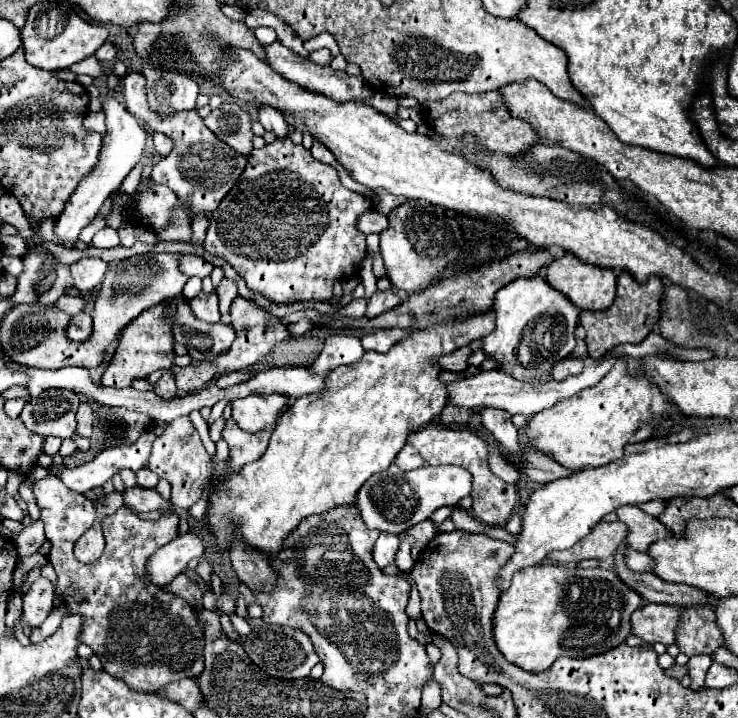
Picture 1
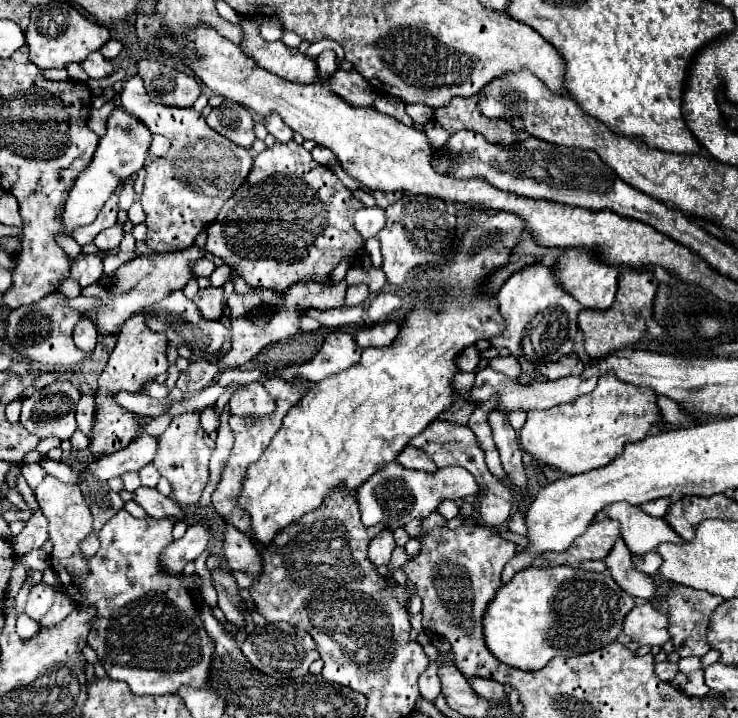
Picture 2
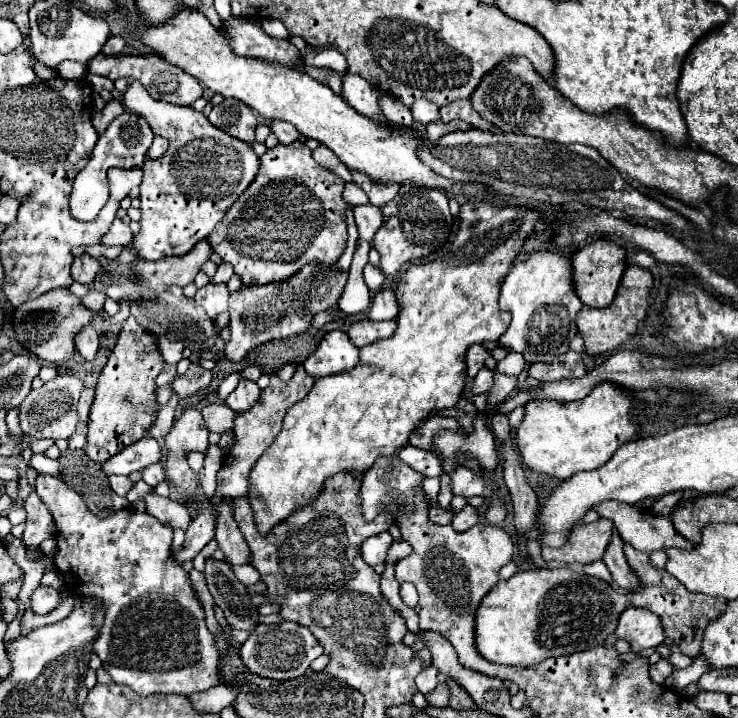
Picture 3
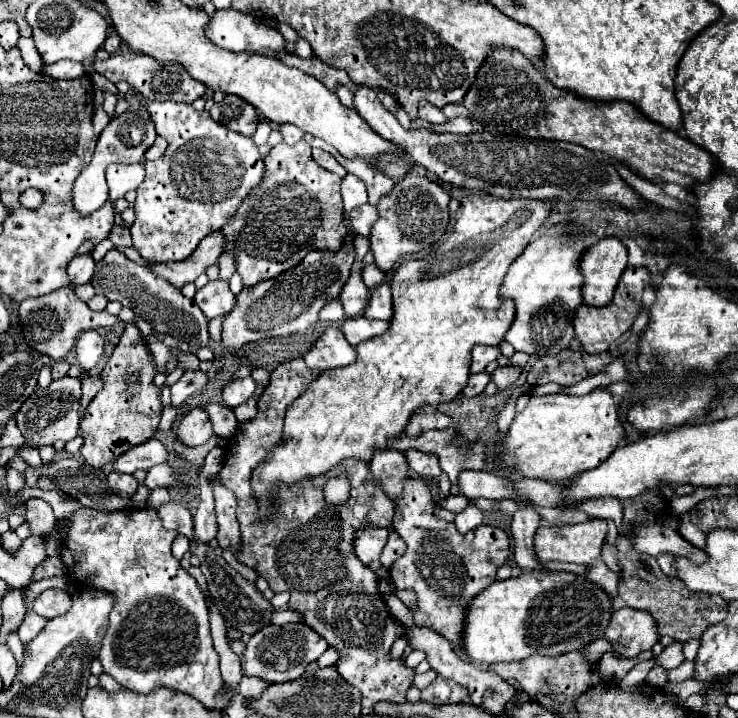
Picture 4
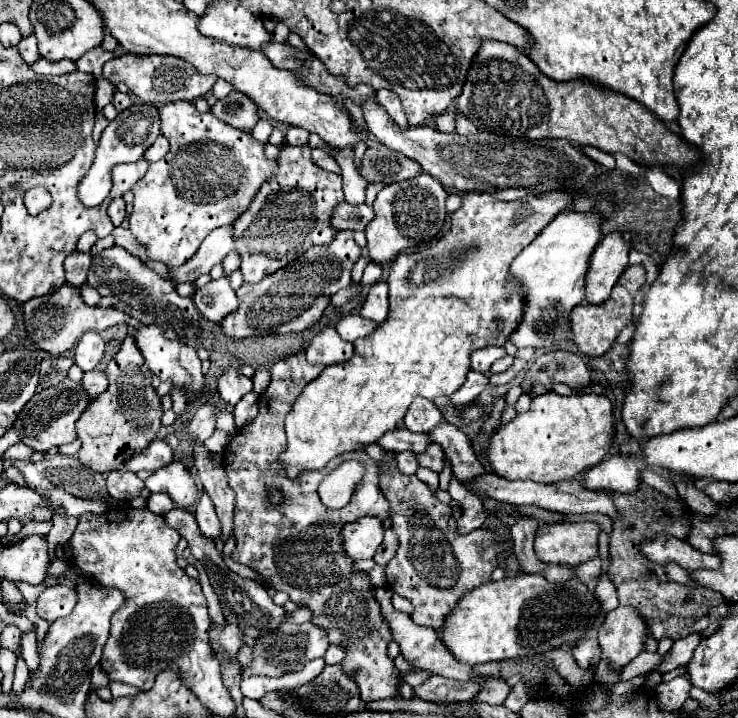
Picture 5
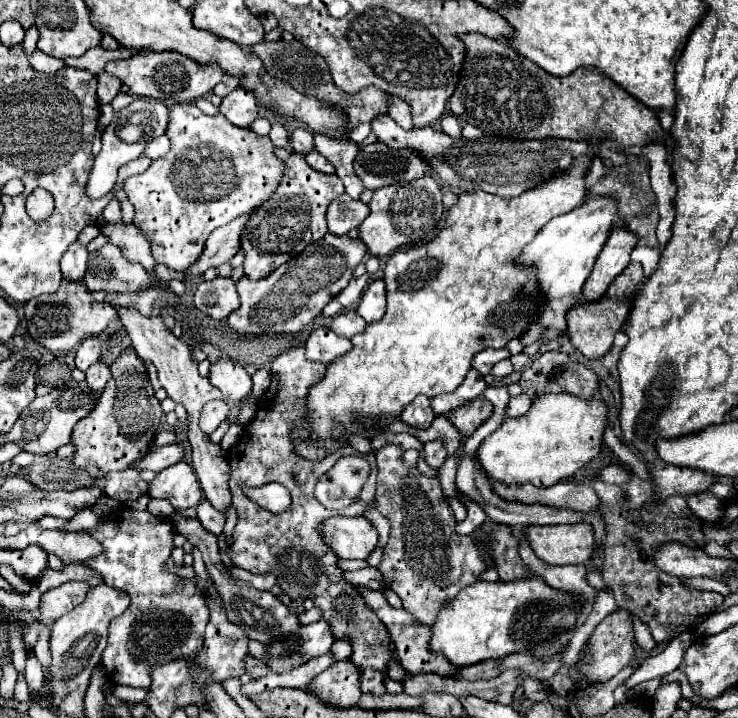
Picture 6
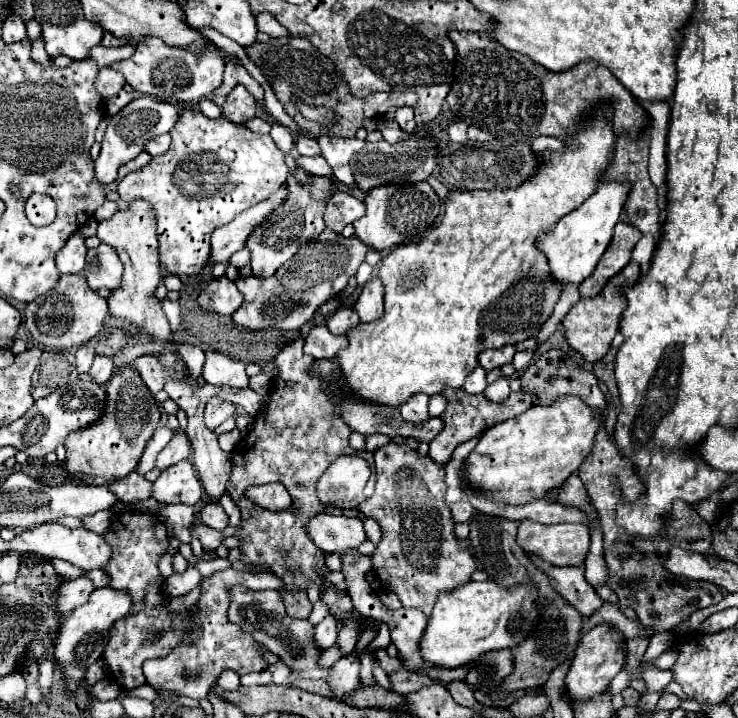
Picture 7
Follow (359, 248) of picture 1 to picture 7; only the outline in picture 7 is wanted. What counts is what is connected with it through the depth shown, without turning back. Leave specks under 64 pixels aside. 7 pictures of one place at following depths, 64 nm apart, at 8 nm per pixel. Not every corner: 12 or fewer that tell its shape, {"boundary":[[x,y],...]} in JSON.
{"boundary":[[288,174],[286,200],[246,240],[254,276],[272,276],[326,228],[332,178]]}

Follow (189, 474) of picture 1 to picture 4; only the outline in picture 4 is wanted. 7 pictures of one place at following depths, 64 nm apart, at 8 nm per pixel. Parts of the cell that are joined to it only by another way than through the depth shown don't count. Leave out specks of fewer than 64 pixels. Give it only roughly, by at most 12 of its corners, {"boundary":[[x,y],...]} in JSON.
{"boundary":[[202,408],[178,422],[174,438],[184,446],[202,446],[212,424]]}

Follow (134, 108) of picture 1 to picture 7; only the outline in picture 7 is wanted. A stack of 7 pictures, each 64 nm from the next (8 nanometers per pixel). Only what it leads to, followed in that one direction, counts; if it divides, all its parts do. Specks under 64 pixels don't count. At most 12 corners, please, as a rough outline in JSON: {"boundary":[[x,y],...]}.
{"boundary":[[182,110],[166,154],[120,180],[156,216],[160,264],[286,184],[268,134]]}

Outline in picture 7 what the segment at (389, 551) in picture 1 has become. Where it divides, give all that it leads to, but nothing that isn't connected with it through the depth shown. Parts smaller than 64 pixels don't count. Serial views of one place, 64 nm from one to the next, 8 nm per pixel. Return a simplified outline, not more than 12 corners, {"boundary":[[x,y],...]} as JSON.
{"boundary":[[318,514],[308,534],[324,552],[346,554],[368,536],[360,518]]}

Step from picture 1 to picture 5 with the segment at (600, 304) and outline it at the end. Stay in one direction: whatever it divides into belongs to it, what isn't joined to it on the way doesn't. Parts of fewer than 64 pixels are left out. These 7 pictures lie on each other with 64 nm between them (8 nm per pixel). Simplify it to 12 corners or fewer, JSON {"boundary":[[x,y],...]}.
{"boundary":[[606,234],[586,272],[586,302],[610,298],[628,266],[622,234]]}

